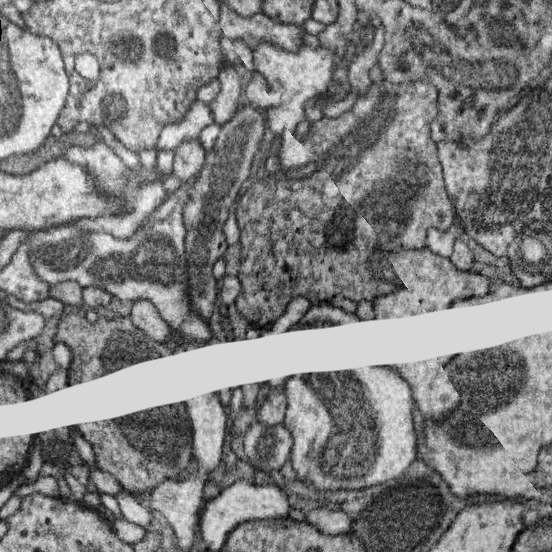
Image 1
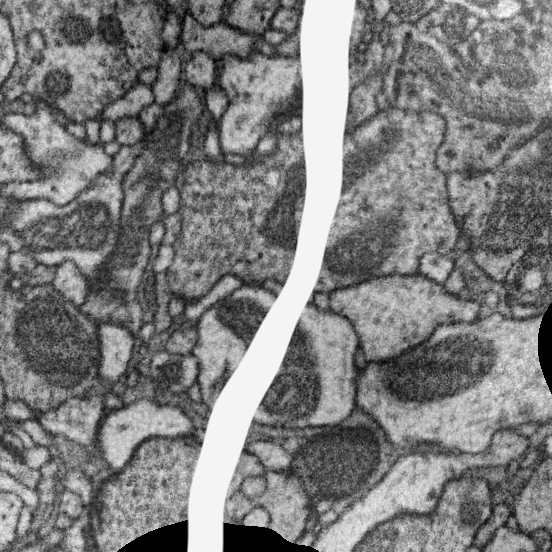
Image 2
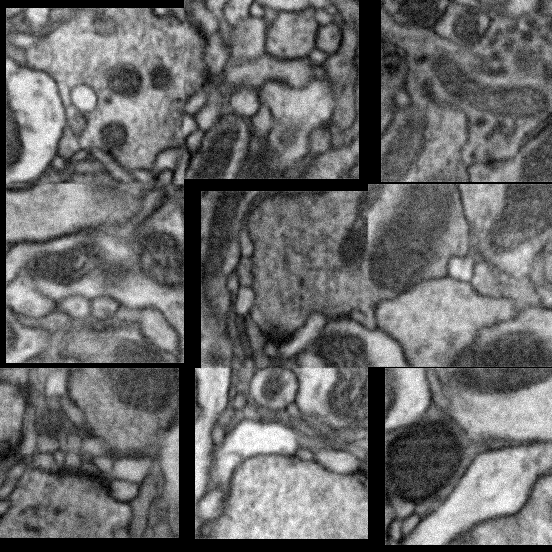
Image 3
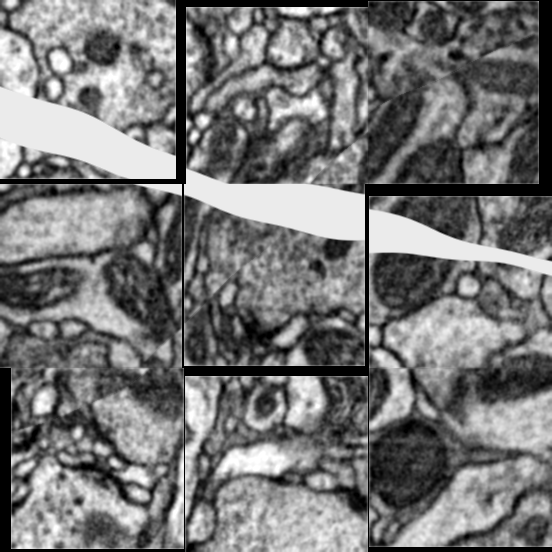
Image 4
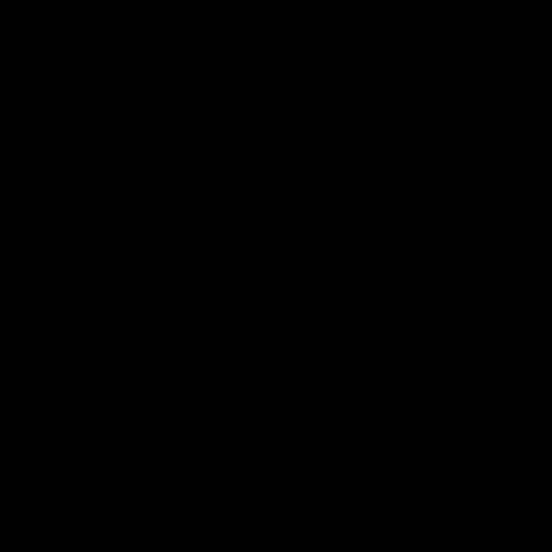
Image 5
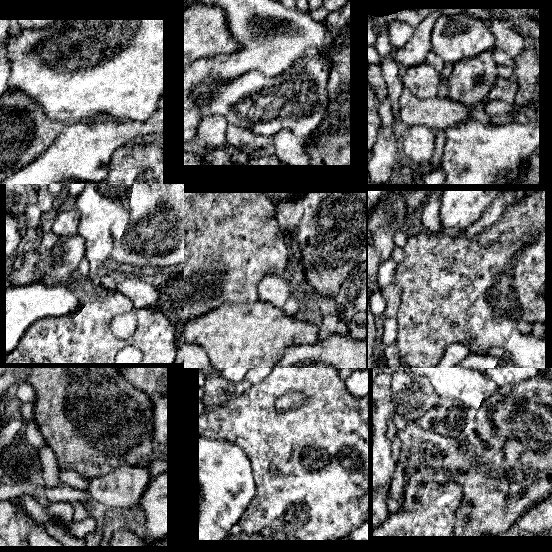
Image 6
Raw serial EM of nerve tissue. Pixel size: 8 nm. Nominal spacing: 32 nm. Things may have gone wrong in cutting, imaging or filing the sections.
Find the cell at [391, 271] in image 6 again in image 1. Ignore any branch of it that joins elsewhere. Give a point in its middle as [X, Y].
[232, 231]

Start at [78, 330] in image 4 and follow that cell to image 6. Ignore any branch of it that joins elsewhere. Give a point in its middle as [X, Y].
[237, 135]

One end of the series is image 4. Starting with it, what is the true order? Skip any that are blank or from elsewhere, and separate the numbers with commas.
4, 3, 1, 2, 6

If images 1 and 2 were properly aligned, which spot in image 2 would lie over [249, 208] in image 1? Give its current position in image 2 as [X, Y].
[192, 183]

